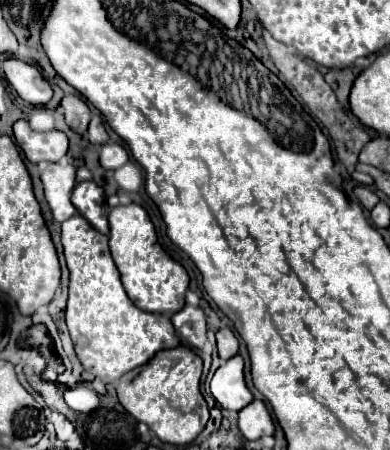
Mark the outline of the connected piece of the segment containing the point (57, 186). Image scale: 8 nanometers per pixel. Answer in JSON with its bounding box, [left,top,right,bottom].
[41,163,77,223]

